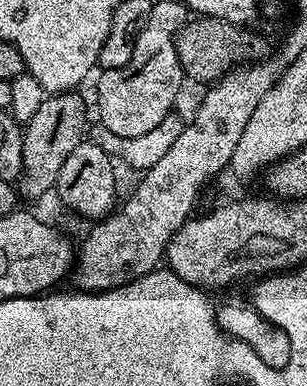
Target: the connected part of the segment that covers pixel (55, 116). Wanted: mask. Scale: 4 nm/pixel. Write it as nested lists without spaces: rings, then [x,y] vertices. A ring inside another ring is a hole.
[[[69,91],[45,96],[42,107],[34,111],[34,119],[23,126],[24,167],[18,178],[18,193],[21,198],[51,194],[56,187],[58,171],[62,171],[62,163],[66,163],[70,151],[74,151],[74,147],[85,136],[84,101],[78,94],[79,92]]]

